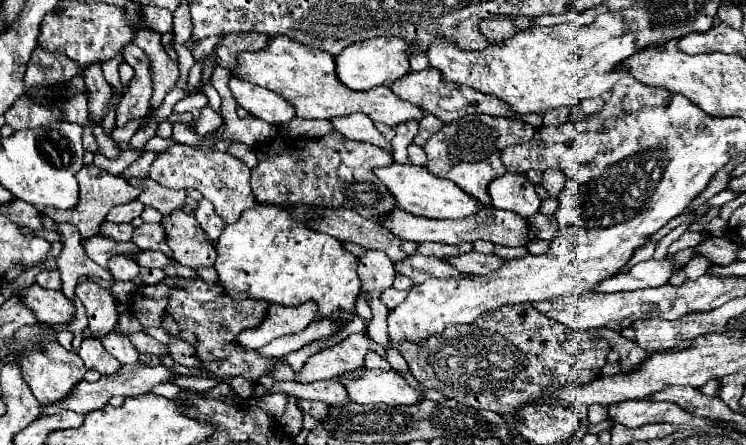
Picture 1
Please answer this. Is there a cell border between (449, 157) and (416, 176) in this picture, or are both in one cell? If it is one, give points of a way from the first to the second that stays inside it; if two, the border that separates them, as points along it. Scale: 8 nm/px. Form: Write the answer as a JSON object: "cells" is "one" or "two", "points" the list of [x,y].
{"cells":"two","points":[[425,166],[434,175],[453,181],[462,191],[479,199],[480,203],[483,203],[485,206]]}

